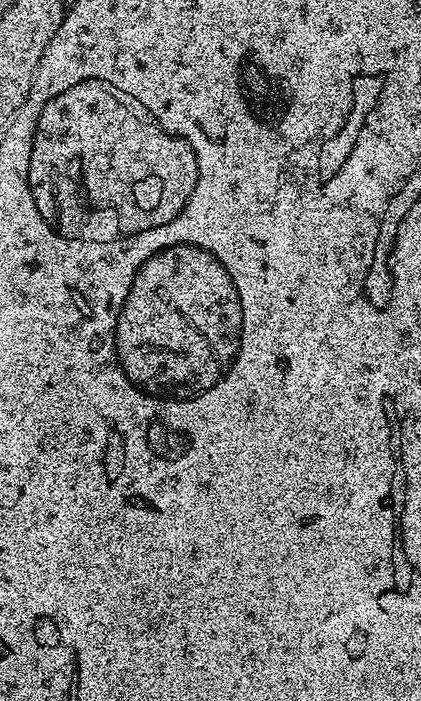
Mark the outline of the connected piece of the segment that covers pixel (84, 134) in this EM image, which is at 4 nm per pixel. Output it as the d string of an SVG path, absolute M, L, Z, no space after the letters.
M78 80L64 86L61 92L53 91L45 100L48 101L44 105L39 105L36 126L32 129L32 149L28 155L28 185L34 198L34 206L38 206L38 214L42 214L44 221L51 224L57 232L71 234L77 240L118 240L131 236L133 232L150 230L155 224L165 224L184 208L198 176L194 150L190 150L190 146L181 136L167 132L158 124L148 113L146 106L138 102L138 98L126 94L126 90L118 90L118 86L105 80Z

